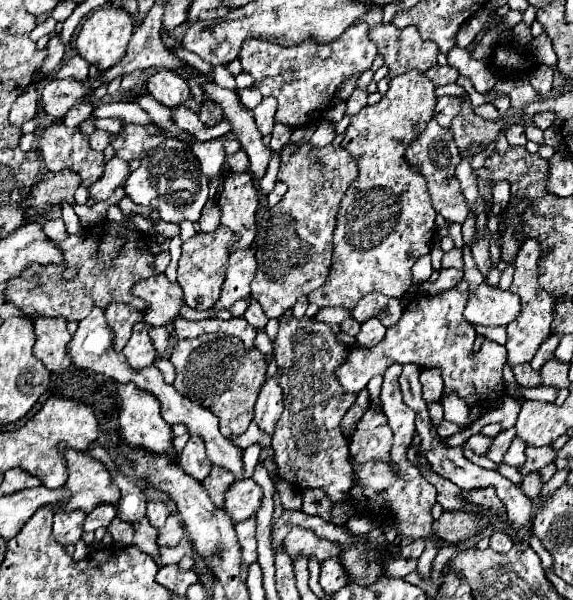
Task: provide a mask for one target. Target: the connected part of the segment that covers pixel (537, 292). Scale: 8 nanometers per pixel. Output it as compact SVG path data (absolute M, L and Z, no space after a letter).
M527 238L523 246L519 248L519 254L515 258L515 276L511 284L511 292L515 292L521 298L521 314L507 324L507 360L509 366L521 364L521 362L531 362L535 352L539 350L541 342L551 334L551 322L555 320L555 296L551 296L545 288L539 286L539 262L541 262L541 246L539 240Z

